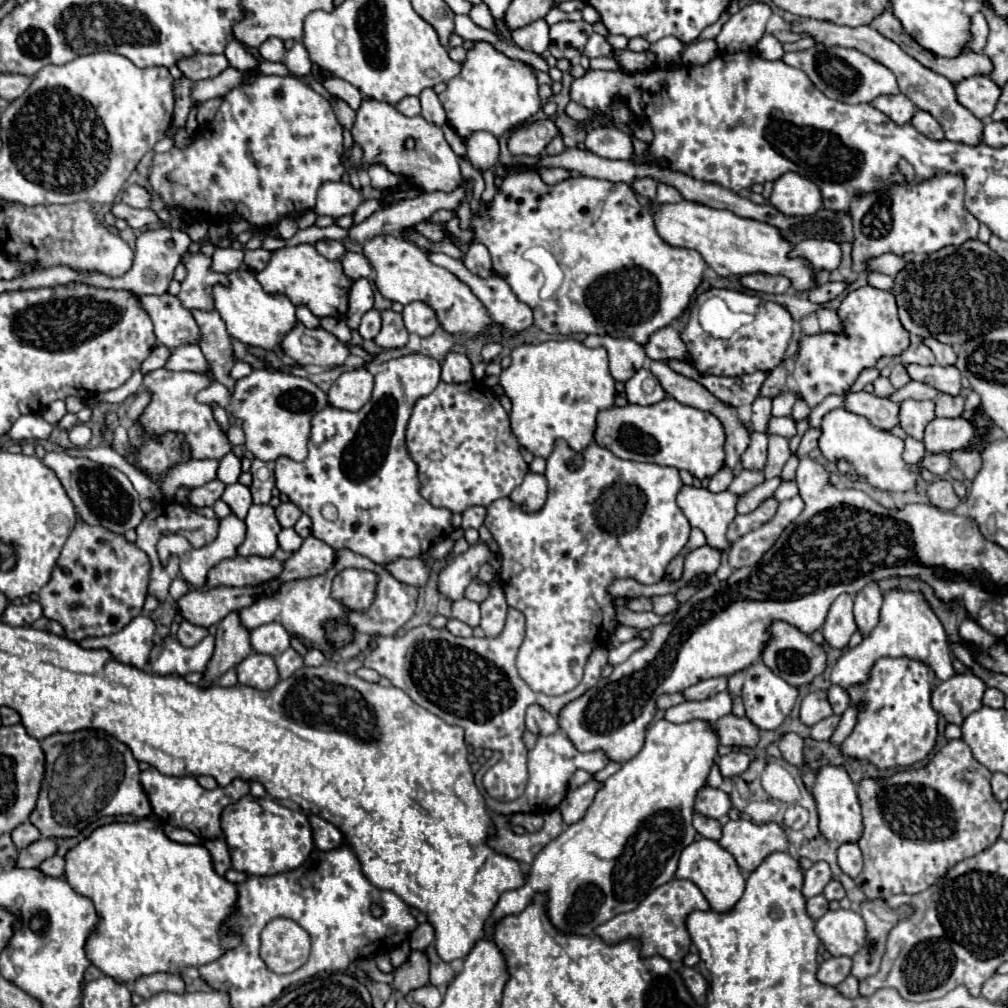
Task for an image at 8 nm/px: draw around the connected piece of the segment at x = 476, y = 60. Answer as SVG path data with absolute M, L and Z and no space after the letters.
M476 40L474 46L466 50L466 64L462 64L462 72L454 76L448 82L448 88L440 94L440 102L448 124L456 128L460 138L468 140L478 130L486 130L500 138L540 110L536 70L530 64L504 56L490 42Z

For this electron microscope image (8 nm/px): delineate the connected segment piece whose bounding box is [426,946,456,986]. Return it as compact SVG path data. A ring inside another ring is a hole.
M432 946L426 952L430 954L430 984L434 984L434 986L446 986L446 984L450 984L450 980L456 976L456 972L450 968L448 962L444 962L436 954L436 950Z

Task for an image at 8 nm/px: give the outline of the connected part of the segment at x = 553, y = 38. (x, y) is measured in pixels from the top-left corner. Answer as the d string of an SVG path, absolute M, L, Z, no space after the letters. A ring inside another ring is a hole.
M580 20L580 22L558 22L554 26L550 26L550 54L560 60L560 58L568 58L574 60L578 56L582 56L582 50L586 46L586 40L592 34L592 24Z

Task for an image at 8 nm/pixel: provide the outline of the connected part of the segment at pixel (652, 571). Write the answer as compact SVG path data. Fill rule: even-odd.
M556 440L554 442L552 454L546 458L548 500L538 512L524 512L510 498L500 498L500 500L496 500L494 504L488 506L488 516L484 520L484 526L490 530L492 538L496 540L496 544L500 548L500 562L502 562L500 584L502 584L502 590L506 594L508 606L518 608L526 616L526 636L524 636L524 642L522 642L522 646L518 650L518 656L516 656L518 674L534 692L542 692L542 694L548 694L548 696L558 696L558 694L564 694L564 692L576 688L580 684L580 680L582 680L584 664L586 664L588 656L592 654L592 650L602 646L608 640L608 636L614 632L618 622L616 622L614 598L608 596L608 586L614 580L618 580L618 578L634 578L634 580L638 580L642 584L660 582L664 578L664 574L666 574L668 562L686 546L688 536L690 536L690 524L688 524L686 516L682 516L682 512L678 512L678 504L674 504L674 496L678 494L678 488L682 488L682 480L680 480L676 468L666 468L666 466L660 466L660 464L638 464L638 462L622 460L622 458L614 456L608 448L602 448L602 446L594 444L594 442L590 442L582 450L582 466L576 468L576 470L570 468L572 456L574 456L574 450L564 440Z

